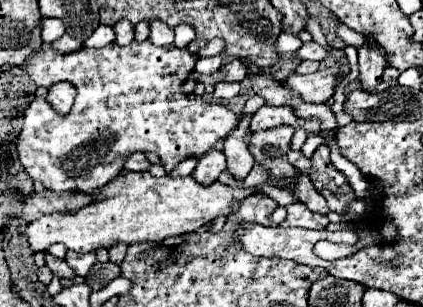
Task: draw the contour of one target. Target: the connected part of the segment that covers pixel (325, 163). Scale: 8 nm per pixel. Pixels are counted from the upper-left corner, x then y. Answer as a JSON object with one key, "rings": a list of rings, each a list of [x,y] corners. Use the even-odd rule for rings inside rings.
{"rings":[[[320,145],[314,151],[314,155],[310,157],[310,161],[312,161],[312,167],[310,167],[308,175],[310,175],[316,191],[328,201],[330,211],[344,213],[346,205],[352,199],[356,199],[356,195],[352,195],[348,179],[344,179],[344,175],[340,175],[340,171],[336,171],[336,167],[332,167],[328,147]]]}

